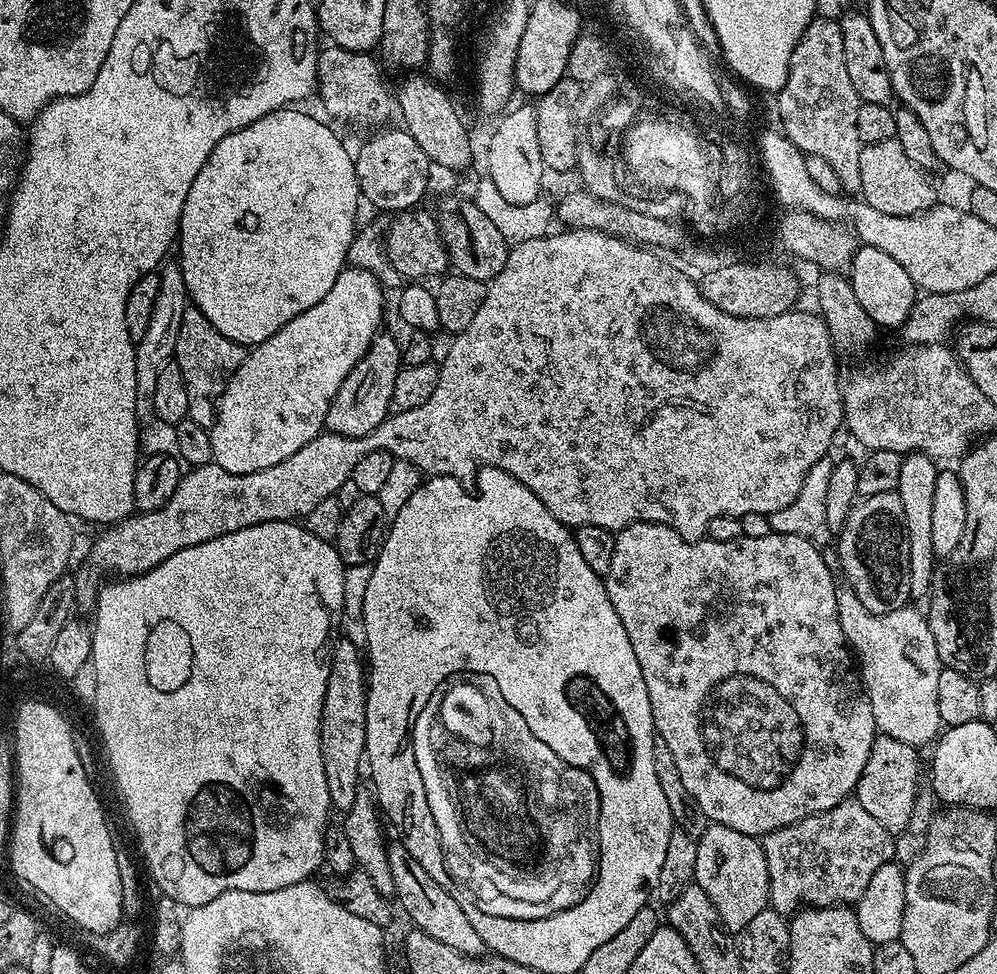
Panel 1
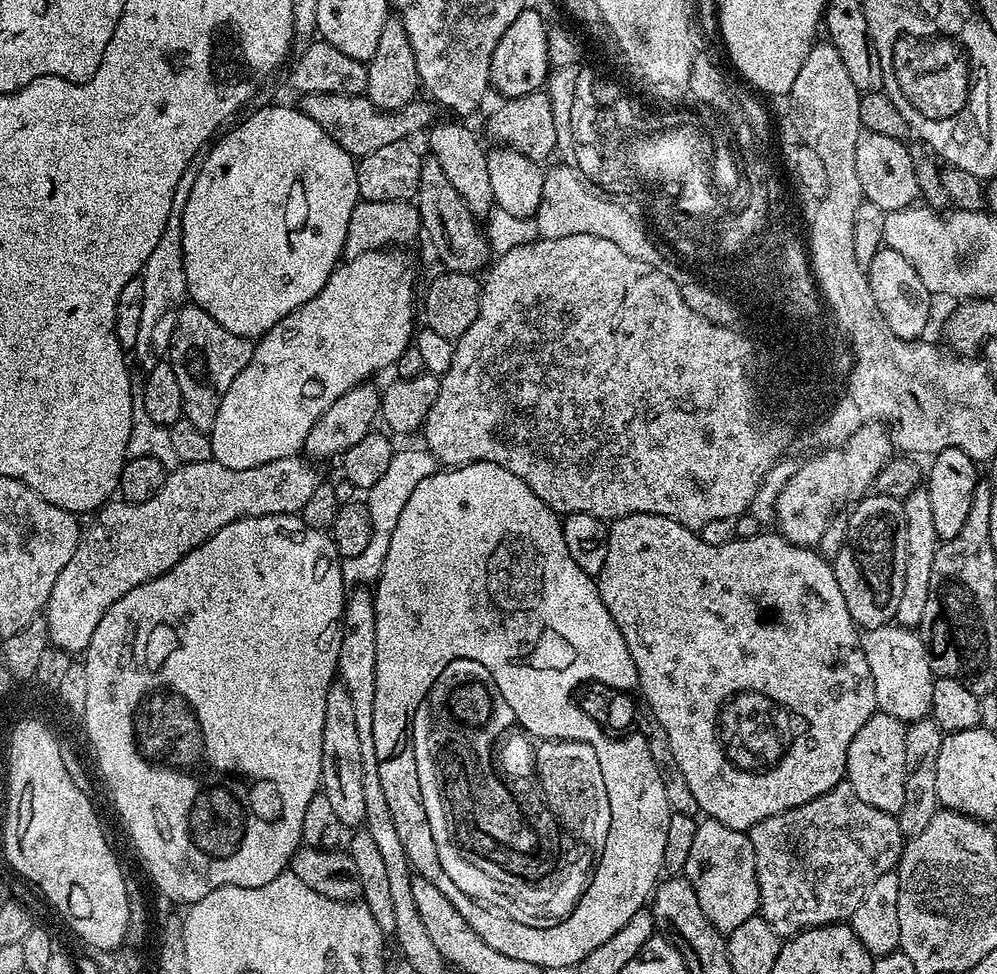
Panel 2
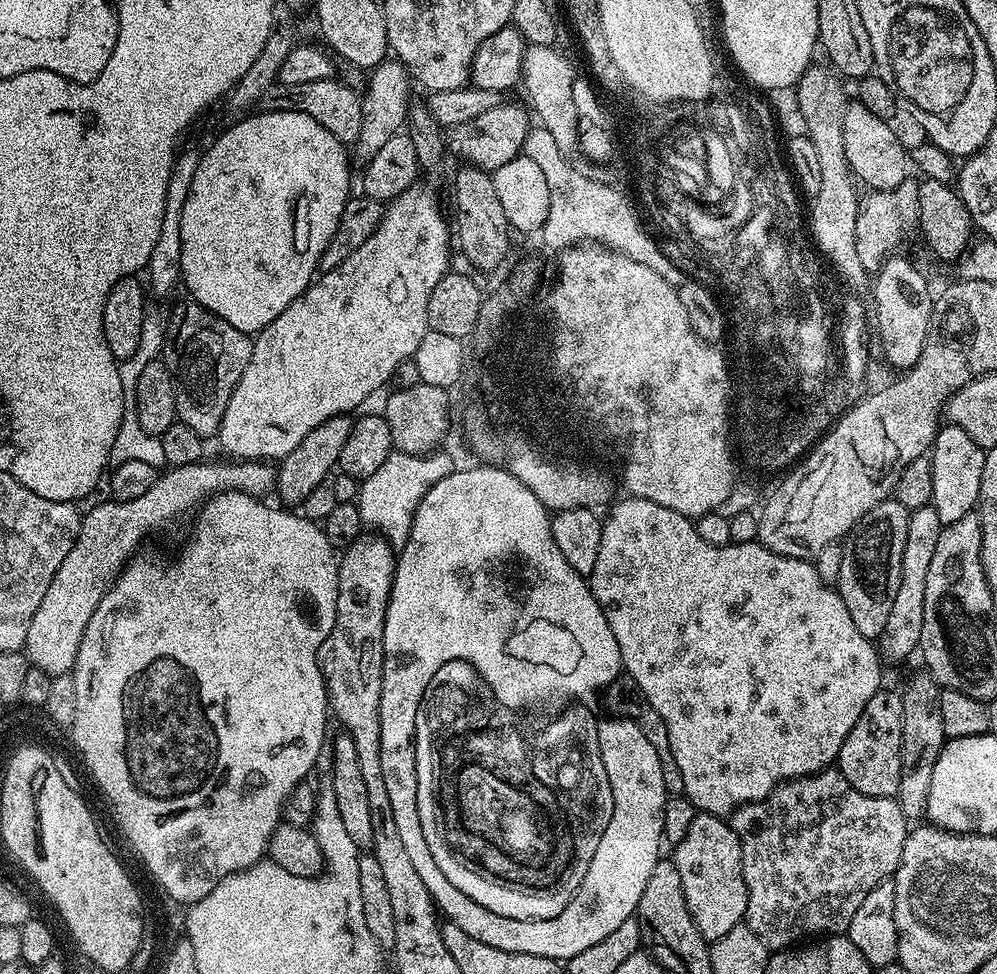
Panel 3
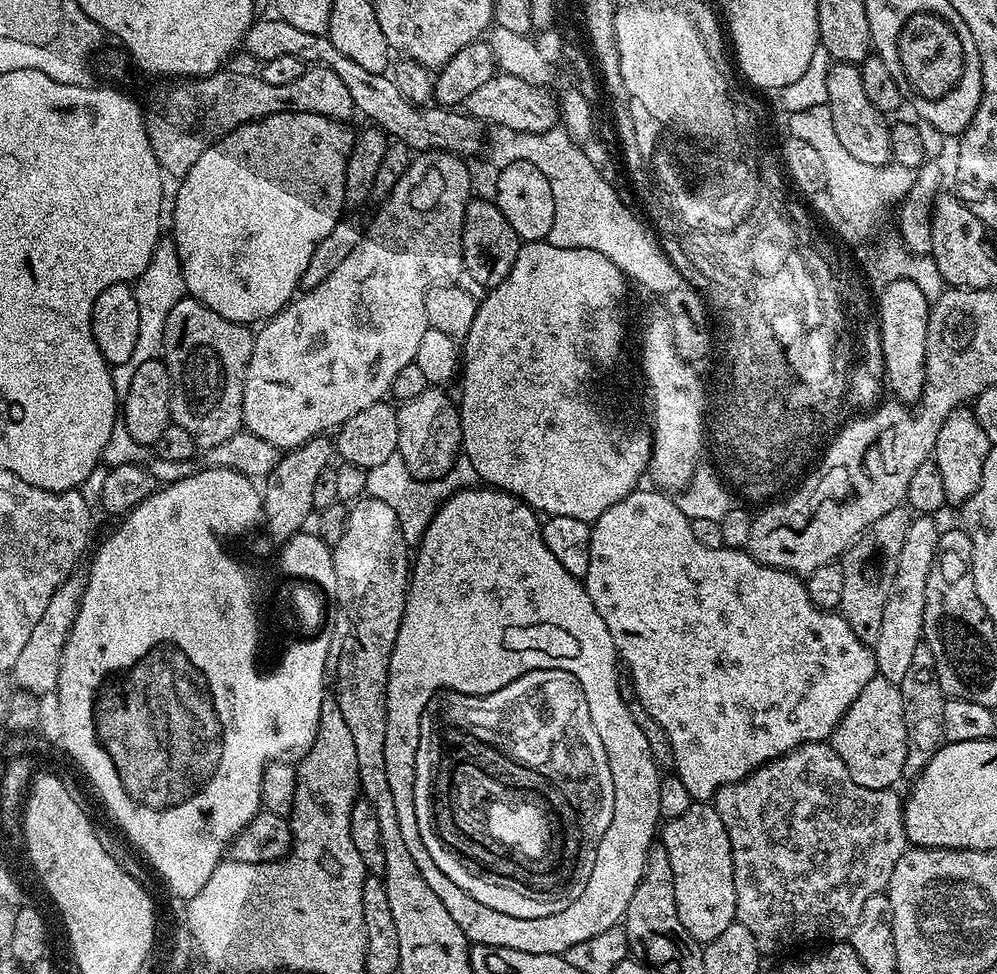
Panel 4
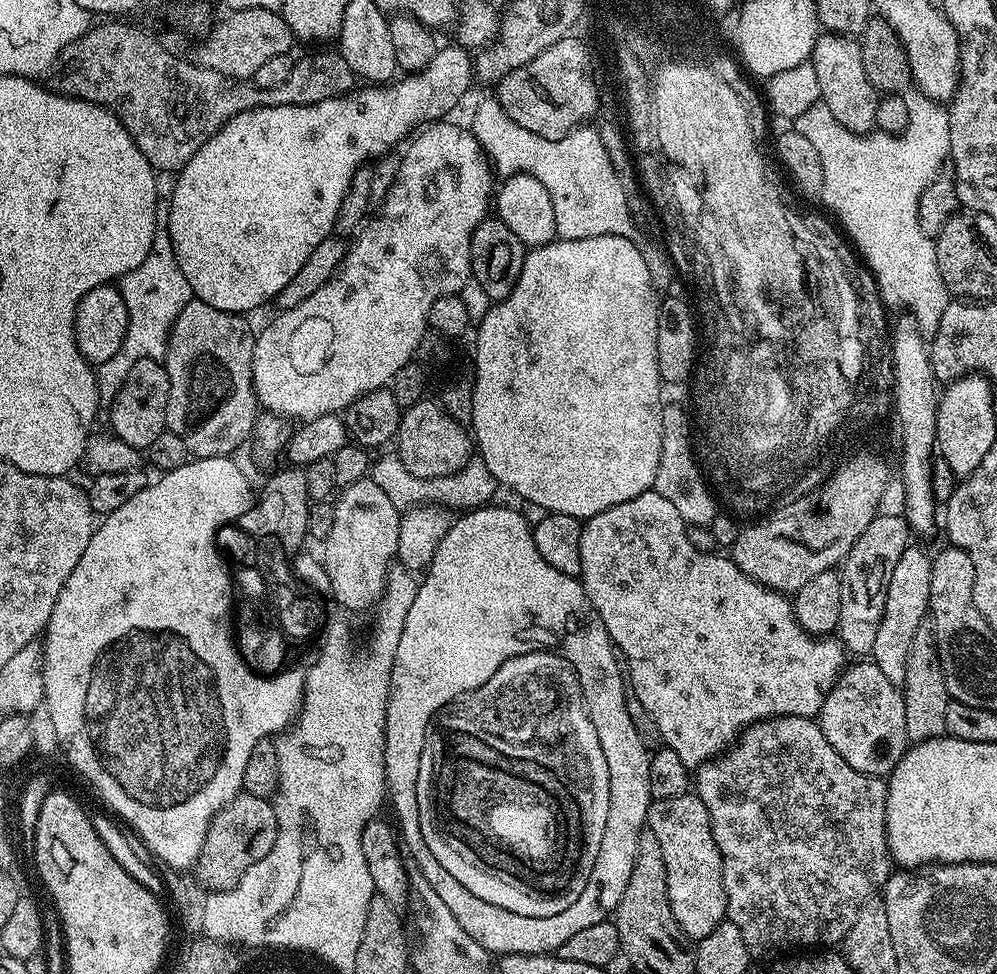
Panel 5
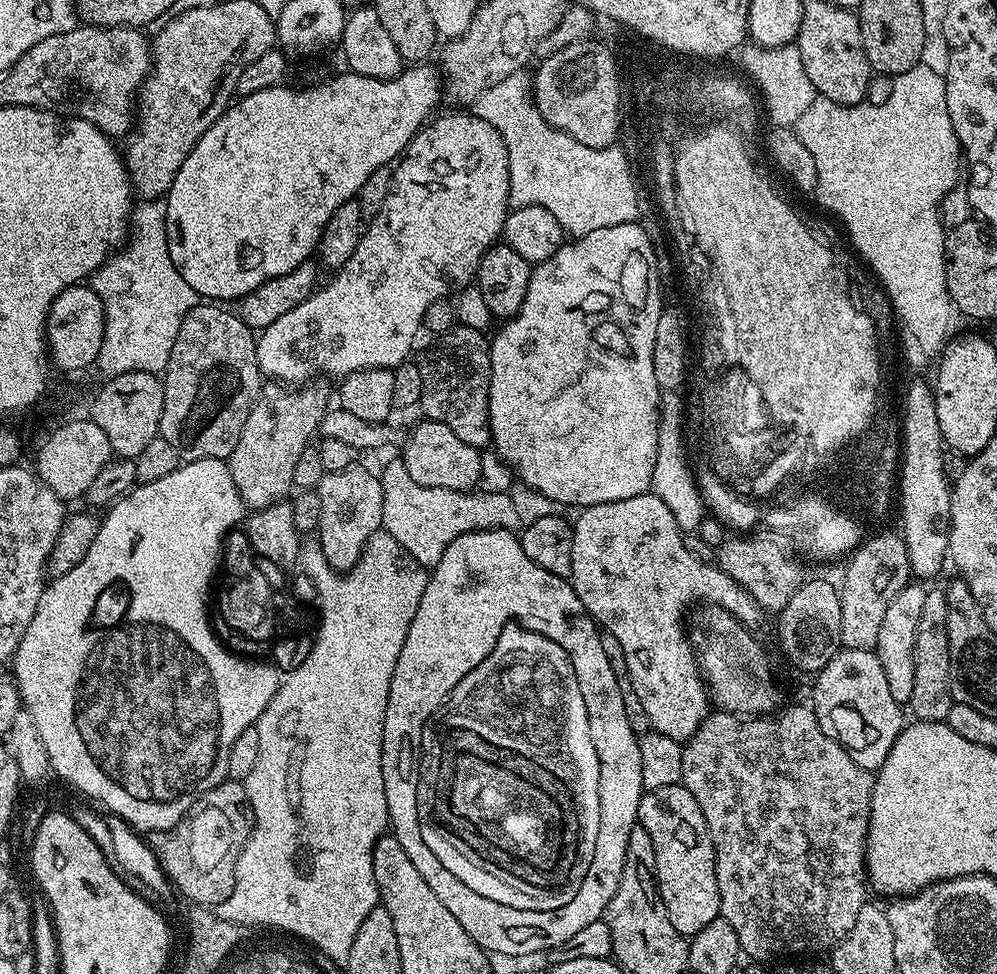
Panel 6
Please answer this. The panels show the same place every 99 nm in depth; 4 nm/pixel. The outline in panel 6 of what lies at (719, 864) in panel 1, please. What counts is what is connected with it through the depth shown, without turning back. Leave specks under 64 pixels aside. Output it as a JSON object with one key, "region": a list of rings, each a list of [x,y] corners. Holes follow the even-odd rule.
{"region":[[[679,783],[653,792],[645,791],[638,806],[638,824],[650,834],[650,842],[654,842],[654,887],[660,892],[666,914],[670,914],[670,922],[678,934],[691,938],[702,926],[710,926],[710,922],[720,916],[716,851],[706,818],[702,818],[694,794]]]}

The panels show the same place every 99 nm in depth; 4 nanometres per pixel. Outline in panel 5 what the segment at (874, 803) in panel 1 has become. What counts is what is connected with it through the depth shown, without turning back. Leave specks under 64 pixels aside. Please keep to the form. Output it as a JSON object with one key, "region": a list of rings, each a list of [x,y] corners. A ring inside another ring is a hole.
{"region":[[[864,658],[845,667],[832,692],[820,707],[818,723],[830,746],[867,776],[887,777],[910,747],[906,734],[906,706],[903,691],[887,680],[871,659]]]}

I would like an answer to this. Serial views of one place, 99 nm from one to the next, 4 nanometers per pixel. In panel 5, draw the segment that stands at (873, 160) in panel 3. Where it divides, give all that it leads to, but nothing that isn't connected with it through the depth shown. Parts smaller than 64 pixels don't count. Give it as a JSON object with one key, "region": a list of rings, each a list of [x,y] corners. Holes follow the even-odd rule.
{"region":[[[839,34],[817,35],[810,61],[818,78],[819,99],[828,107],[837,122],[846,130],[857,134],[873,131],[877,127],[875,108],[878,93],[876,88],[870,86],[870,78],[866,78],[859,43]]]}

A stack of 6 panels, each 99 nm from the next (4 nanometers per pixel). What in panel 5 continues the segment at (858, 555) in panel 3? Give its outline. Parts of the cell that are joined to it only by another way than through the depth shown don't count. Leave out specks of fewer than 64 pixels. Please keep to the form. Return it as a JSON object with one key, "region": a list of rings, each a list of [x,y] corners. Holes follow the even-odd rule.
{"region":[[[878,514],[858,534],[854,546],[842,561],[840,572],[840,593],[842,594],[842,610],[838,614],[836,632],[844,646],[845,653],[856,658],[871,657],[874,641],[878,634],[878,626],[882,626],[882,614],[886,610],[886,590],[890,586],[890,574],[894,574],[894,566],[910,546],[910,529],[903,515],[884,516]]]}

